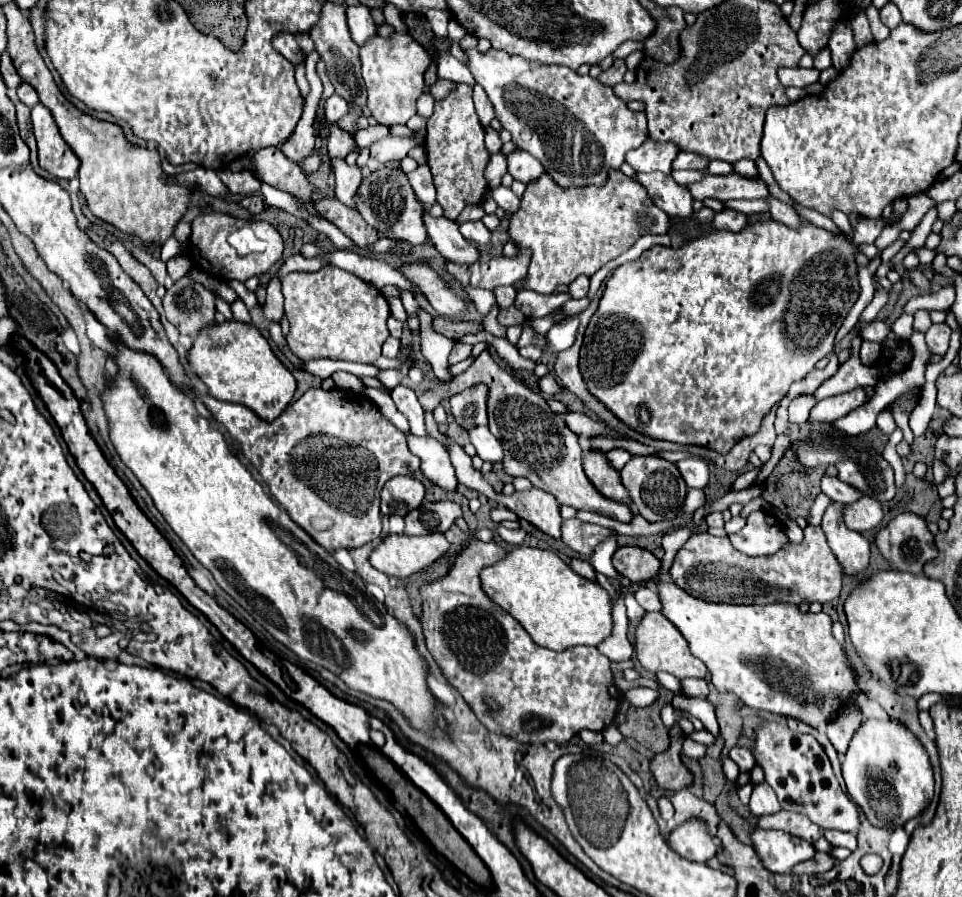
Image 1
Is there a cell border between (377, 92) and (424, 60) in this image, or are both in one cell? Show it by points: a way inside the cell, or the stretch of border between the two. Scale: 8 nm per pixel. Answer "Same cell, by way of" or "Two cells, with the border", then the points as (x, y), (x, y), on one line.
Same cell, by way of (397, 71)

